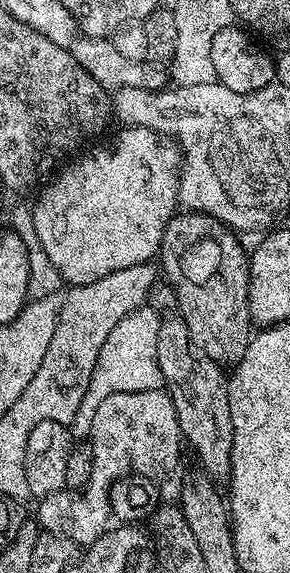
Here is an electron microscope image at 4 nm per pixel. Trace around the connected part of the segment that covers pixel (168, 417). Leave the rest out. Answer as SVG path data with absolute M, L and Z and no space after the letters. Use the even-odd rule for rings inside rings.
M147 389L143 393L111 393L95 409L95 421L87 436L94 451L91 477L81 490L56 491L44 496L37 507L36 522L46 532L61 535L75 545L94 543L111 527L109 487L124 475L142 475L161 481L177 467L181 459L183 440L179 429L179 417L175 417L175 405L169 392Z

